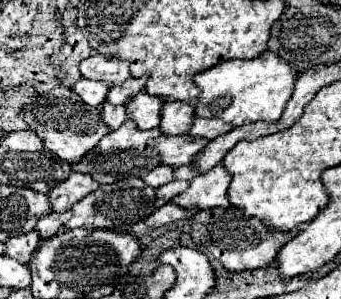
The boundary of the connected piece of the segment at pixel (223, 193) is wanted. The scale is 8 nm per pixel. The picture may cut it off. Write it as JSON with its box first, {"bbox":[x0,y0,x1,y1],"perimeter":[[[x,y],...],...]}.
{"bbox":[171,164,231,210],"perimeter":[[[219,164],[213,170],[209,170],[207,174],[195,176],[189,182],[189,188],[183,194],[175,196],[171,202],[181,208],[195,206],[197,210],[209,210],[215,206],[227,208],[229,206],[229,200],[227,200],[229,182],[231,182],[231,176]]]}

